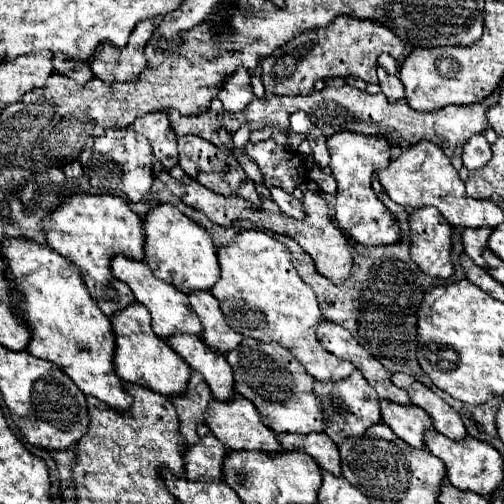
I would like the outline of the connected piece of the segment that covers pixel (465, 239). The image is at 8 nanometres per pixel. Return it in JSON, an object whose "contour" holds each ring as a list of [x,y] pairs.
{"contour":[[[465,228],[461,234],[465,254],[481,268],[485,268],[485,260],[481,260],[481,252],[487,248],[487,240],[491,236],[491,228]]]}

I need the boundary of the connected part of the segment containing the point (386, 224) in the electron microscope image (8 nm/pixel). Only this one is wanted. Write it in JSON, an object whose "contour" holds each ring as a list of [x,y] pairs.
{"contour":[[[337,132],[327,138],[327,150],[331,156],[331,172],[337,180],[337,202],[335,202],[335,222],[337,226],[363,246],[385,246],[399,240],[399,224],[391,212],[379,202],[371,188],[371,176],[375,172],[373,164],[391,162],[389,142],[381,136],[361,136],[355,132]]]}

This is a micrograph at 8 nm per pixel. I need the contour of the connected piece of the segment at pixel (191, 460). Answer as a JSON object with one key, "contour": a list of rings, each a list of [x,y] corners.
{"contour":[[[207,424],[197,426],[199,442],[185,448],[183,460],[185,460],[185,478],[195,480],[201,476],[209,478],[223,478],[221,476],[221,464],[225,458],[225,446],[209,432]]]}

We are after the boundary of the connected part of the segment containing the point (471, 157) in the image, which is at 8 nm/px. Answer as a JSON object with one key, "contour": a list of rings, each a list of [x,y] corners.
{"contour":[[[473,136],[469,142],[463,144],[463,166],[467,170],[477,170],[483,168],[485,162],[491,158],[491,148],[485,136]]]}

